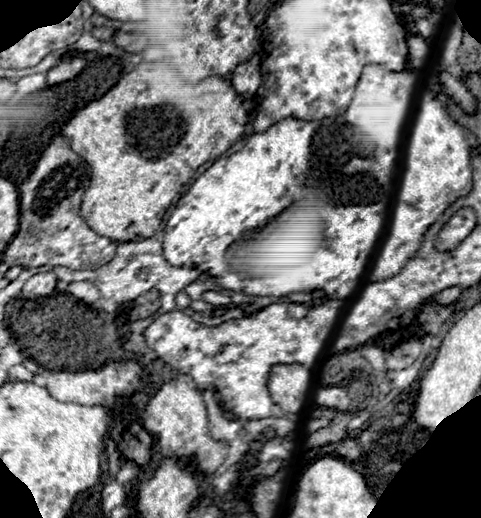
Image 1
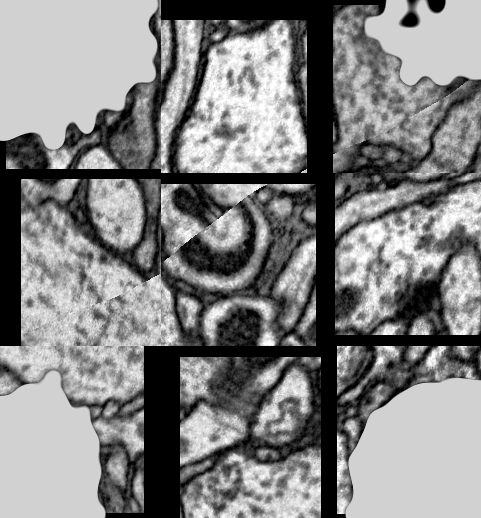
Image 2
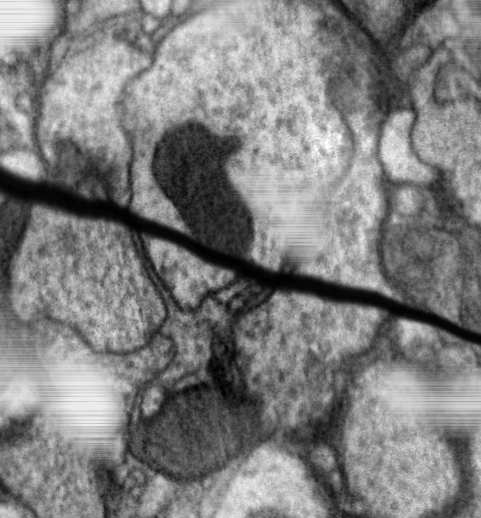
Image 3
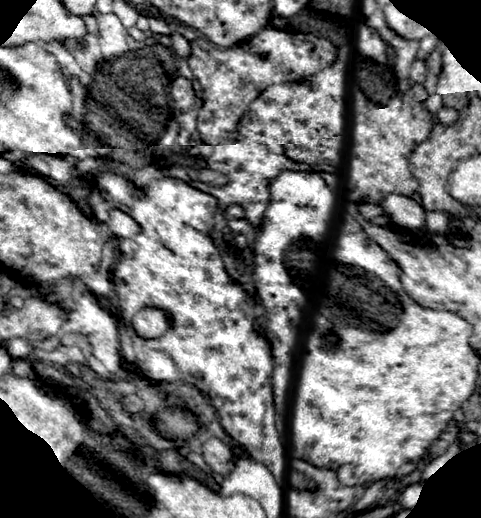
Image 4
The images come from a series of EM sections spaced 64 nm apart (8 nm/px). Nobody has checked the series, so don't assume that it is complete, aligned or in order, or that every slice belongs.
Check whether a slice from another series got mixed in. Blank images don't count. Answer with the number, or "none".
2

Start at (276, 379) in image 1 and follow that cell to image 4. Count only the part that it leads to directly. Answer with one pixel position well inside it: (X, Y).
(150, 322)

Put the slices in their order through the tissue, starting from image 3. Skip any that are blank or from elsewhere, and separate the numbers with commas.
3, 4, 1

